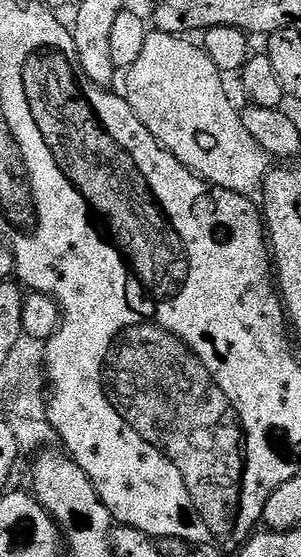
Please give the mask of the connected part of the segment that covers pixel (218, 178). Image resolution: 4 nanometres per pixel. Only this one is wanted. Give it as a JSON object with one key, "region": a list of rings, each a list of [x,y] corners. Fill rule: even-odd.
{"region":[[[150,31],[145,40],[143,54],[124,73],[125,101],[135,110],[139,122],[156,138],[162,148],[166,148],[183,166],[187,166],[194,176],[199,176],[209,183],[226,188],[232,192],[252,193],[252,188],[262,187],[266,172],[270,171],[271,160],[265,152],[243,130],[240,111],[229,108],[229,96],[225,93],[222,73],[217,71],[215,62],[205,53],[200,43],[192,44],[192,39],[172,36],[166,32]]]}

